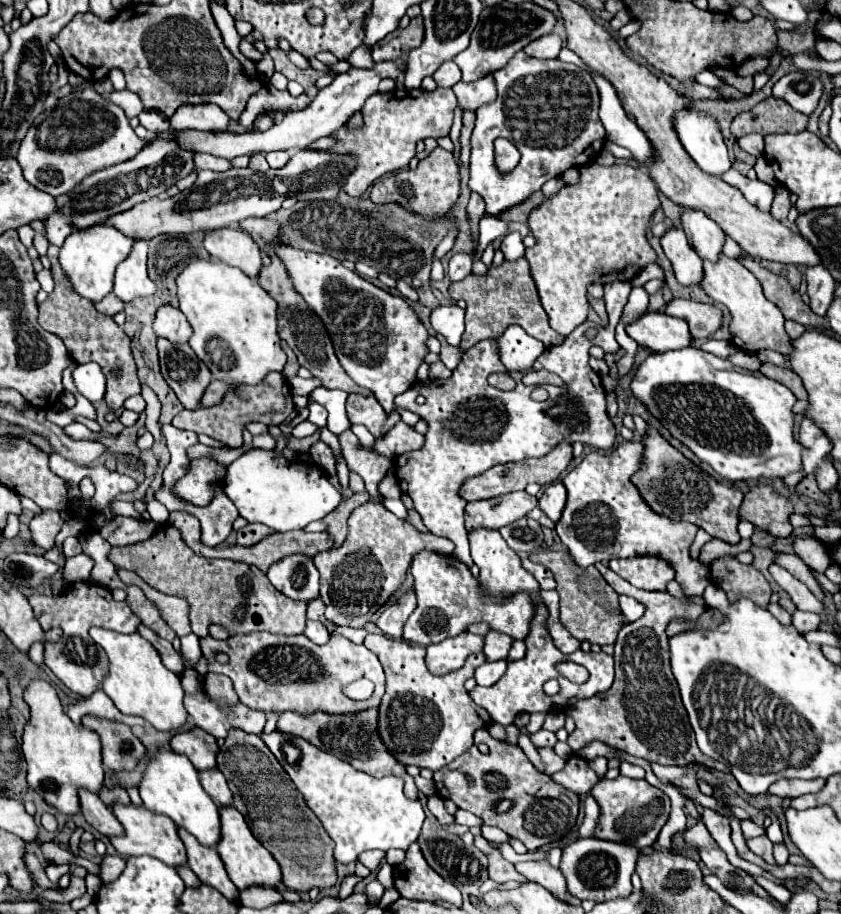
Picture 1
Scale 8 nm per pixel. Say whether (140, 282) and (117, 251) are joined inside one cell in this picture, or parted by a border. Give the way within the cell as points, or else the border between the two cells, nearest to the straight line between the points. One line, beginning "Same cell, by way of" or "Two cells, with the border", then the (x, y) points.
Two cells, with the border (112, 293), (117, 266), (131, 252), (134, 239)

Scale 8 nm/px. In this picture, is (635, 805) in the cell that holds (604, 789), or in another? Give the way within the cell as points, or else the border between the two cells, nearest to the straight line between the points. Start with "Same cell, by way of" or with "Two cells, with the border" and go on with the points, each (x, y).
Same cell, by way of (631, 798)

